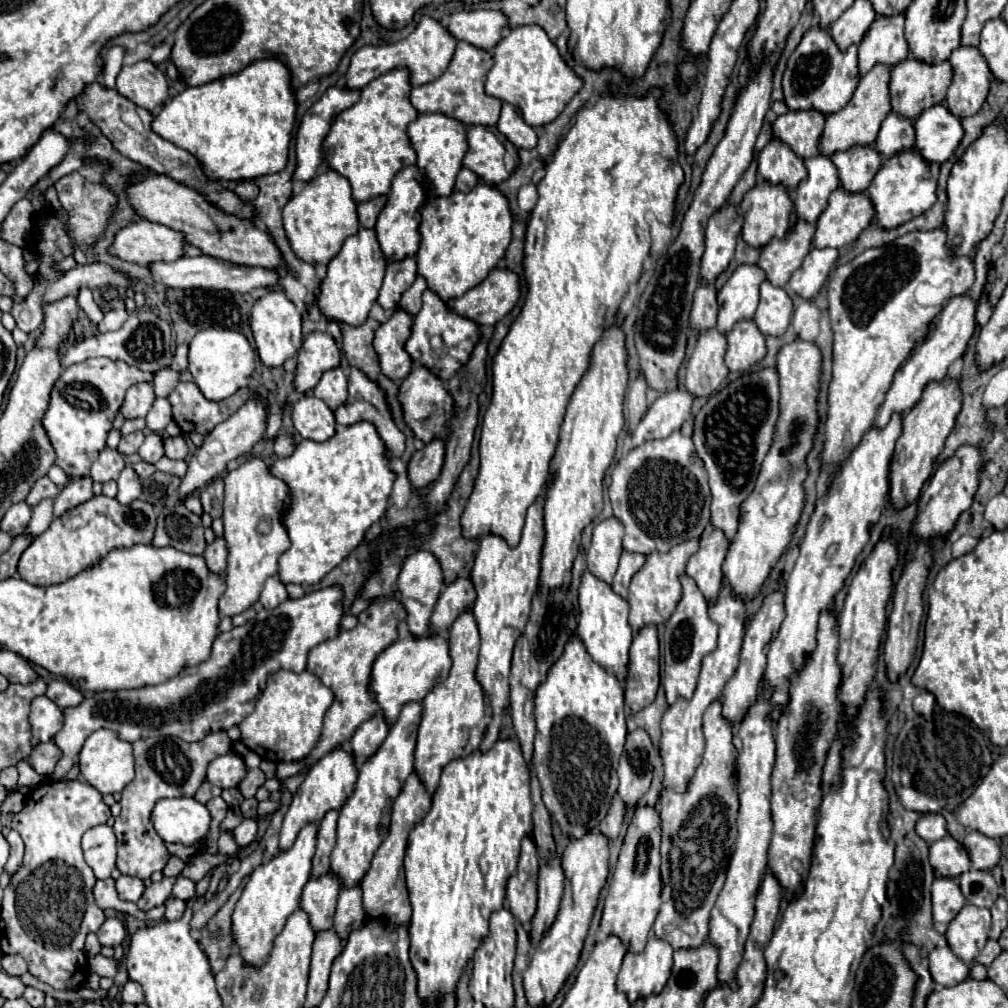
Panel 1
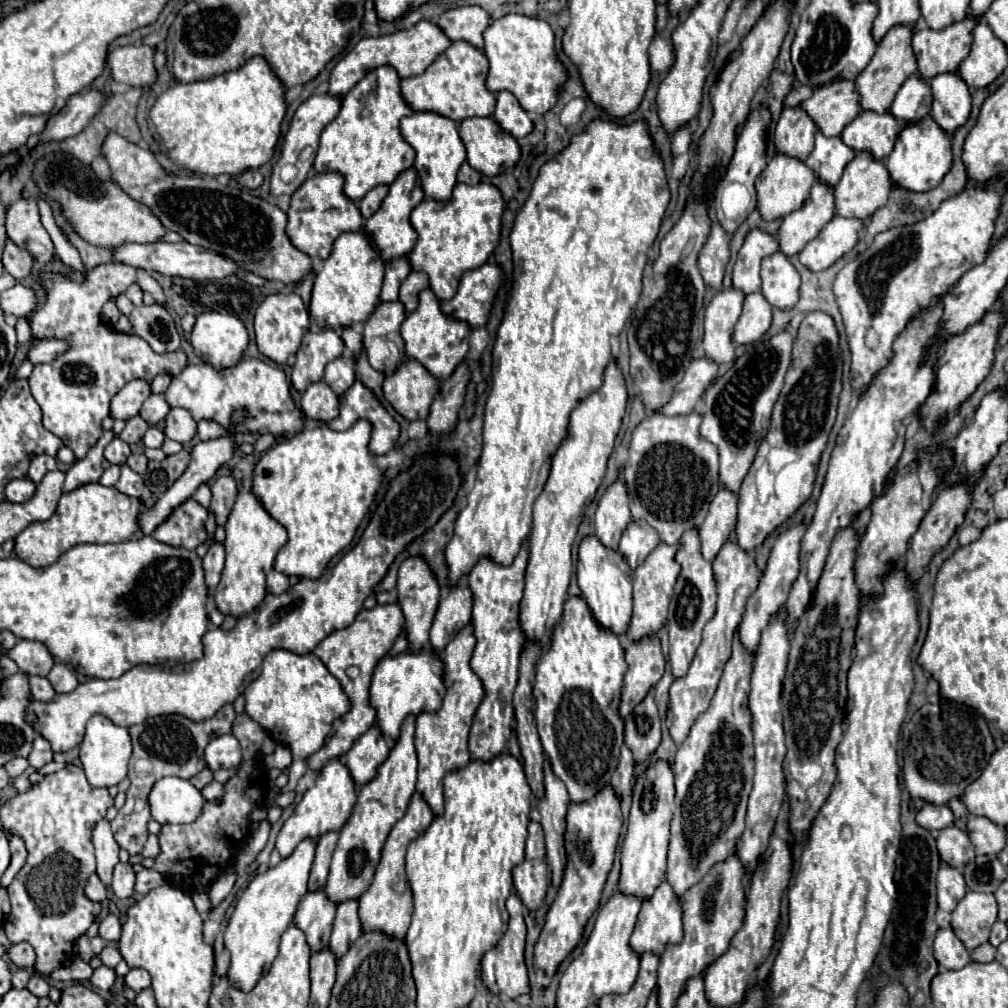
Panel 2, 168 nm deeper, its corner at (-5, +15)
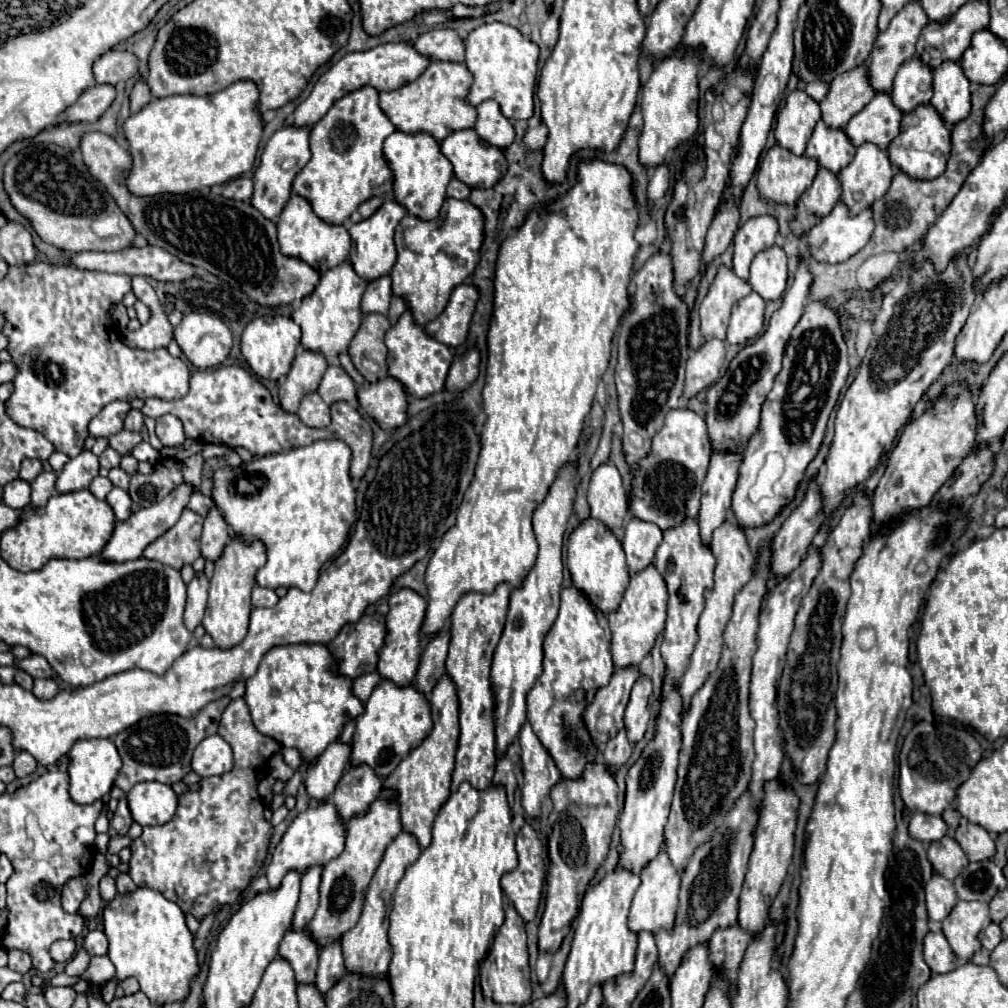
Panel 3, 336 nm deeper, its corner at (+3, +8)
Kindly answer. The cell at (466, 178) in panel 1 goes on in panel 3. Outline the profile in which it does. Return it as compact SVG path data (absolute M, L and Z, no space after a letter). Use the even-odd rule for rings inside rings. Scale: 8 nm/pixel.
M453 178L449 182L449 186L447 186L447 196L449 198L455 198L455 200L467 200L469 198L469 192L471 192L471 188L467 184L459 182L457 178Z

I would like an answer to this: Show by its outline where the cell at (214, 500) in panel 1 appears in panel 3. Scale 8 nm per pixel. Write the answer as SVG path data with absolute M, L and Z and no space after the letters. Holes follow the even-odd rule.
M213 506L203 524L201 556L211 562L219 560L219 556L223 554L223 548L227 546L227 540L229 540L229 528L227 528L223 516L219 514L219 510Z

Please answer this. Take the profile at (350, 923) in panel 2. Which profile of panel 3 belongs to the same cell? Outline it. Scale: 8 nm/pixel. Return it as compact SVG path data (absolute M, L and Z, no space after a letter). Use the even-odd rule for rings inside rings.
M333 942L325 946L319 954L319 968L317 968L317 980L315 980L317 990L325 996L335 986L335 980L343 976L343 972L345 972L345 964L343 964L341 944Z

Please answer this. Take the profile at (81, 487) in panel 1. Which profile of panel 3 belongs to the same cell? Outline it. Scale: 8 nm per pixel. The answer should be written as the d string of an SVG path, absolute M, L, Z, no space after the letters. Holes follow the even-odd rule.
M83 450L79 456L71 458L57 474L57 492L85 490L97 474L99 474L97 456L91 450Z

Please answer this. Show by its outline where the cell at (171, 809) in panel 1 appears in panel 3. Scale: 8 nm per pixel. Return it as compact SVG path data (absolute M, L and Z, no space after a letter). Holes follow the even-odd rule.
M139 782L127 792L127 804L135 822L141 826L155 826L173 818L177 794L171 786L161 782Z

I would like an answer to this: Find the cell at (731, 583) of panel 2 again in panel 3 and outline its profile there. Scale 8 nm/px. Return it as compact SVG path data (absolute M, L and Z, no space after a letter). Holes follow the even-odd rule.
M727 520L713 532L711 552L717 558L715 584L713 584L711 590L705 592L705 610L703 610L701 620L699 620L699 642L695 646L693 654L691 654L689 668L685 670L685 674L681 678L681 684L679 684L679 692L683 696L685 712L689 710L691 696L703 686L703 682L711 674L711 670L717 668L717 662L719 662L719 656L721 656L721 646L723 646L723 630L725 630L725 626L731 618L731 610L733 610L733 598L749 582L751 572L753 572L753 564L755 564L755 556L749 550L745 532L737 524L727 522Z

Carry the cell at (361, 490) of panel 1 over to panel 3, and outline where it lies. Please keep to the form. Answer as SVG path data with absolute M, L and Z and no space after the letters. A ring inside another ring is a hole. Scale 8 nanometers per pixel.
M319 440L319 442L313 442L309 446L303 446L303 448L295 448L295 450L289 450L289 452L281 452L281 454L269 454L269 456L261 456L261 458L253 458L251 462L243 464L241 468L219 468L215 470L213 474L213 502L215 502L215 508L221 512L221 516L225 518L227 526L231 528L231 536L239 538L241 542L245 544L251 544L255 540L263 542L265 546L265 552L267 552L267 564L255 574L255 580L259 586L265 586L265 588L299 588L303 592L311 592L315 582L317 582L317 576L319 576L319 570L321 566L341 550L341 546L345 544L347 536L349 536L349 530L351 530L351 524L355 522L355 488L353 488L353 482L349 478L349 462L351 462L351 450L349 446L343 442L343 440Z

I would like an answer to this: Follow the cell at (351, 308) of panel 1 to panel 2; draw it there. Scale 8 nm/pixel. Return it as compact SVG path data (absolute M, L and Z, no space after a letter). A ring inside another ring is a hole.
M365 229L339 235L333 243L329 259L325 259L323 269L315 277L309 313L317 319L319 327L331 327L335 331L341 331L349 325L365 323L379 303L383 273L385 263L367 237Z

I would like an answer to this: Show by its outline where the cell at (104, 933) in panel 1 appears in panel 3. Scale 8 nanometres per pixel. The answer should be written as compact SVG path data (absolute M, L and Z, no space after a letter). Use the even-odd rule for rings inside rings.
M95 930L95 932L89 932L85 936L85 942L83 942L83 948L91 954L91 956L105 956L107 954L107 936L101 932L101 930Z

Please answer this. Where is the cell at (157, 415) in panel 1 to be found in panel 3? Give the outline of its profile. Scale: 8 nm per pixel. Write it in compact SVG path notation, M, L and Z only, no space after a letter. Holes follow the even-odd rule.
M131 410L131 412L125 416L123 428L125 428L125 430L139 432L139 430L143 428L143 414L141 414L141 410Z

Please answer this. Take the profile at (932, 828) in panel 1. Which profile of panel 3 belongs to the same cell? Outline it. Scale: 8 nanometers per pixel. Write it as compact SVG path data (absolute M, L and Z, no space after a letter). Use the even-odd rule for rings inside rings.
M923 812L913 814L909 822L909 836L921 842L935 842L941 840L947 832L947 826L941 816L927 816Z

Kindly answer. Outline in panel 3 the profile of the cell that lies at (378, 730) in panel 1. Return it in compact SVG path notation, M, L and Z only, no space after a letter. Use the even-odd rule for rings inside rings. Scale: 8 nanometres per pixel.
M369 766L347 768L331 798L343 824L347 824L351 816L363 816L363 812L371 806L371 800L379 796L381 788L383 780Z

